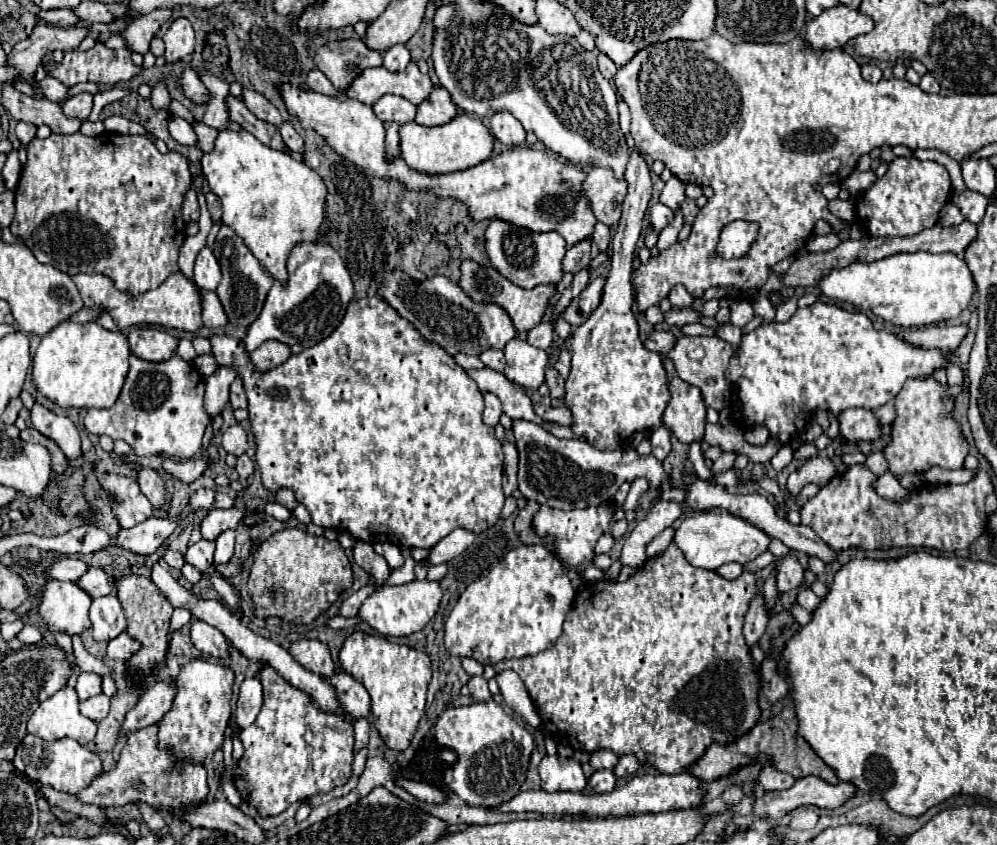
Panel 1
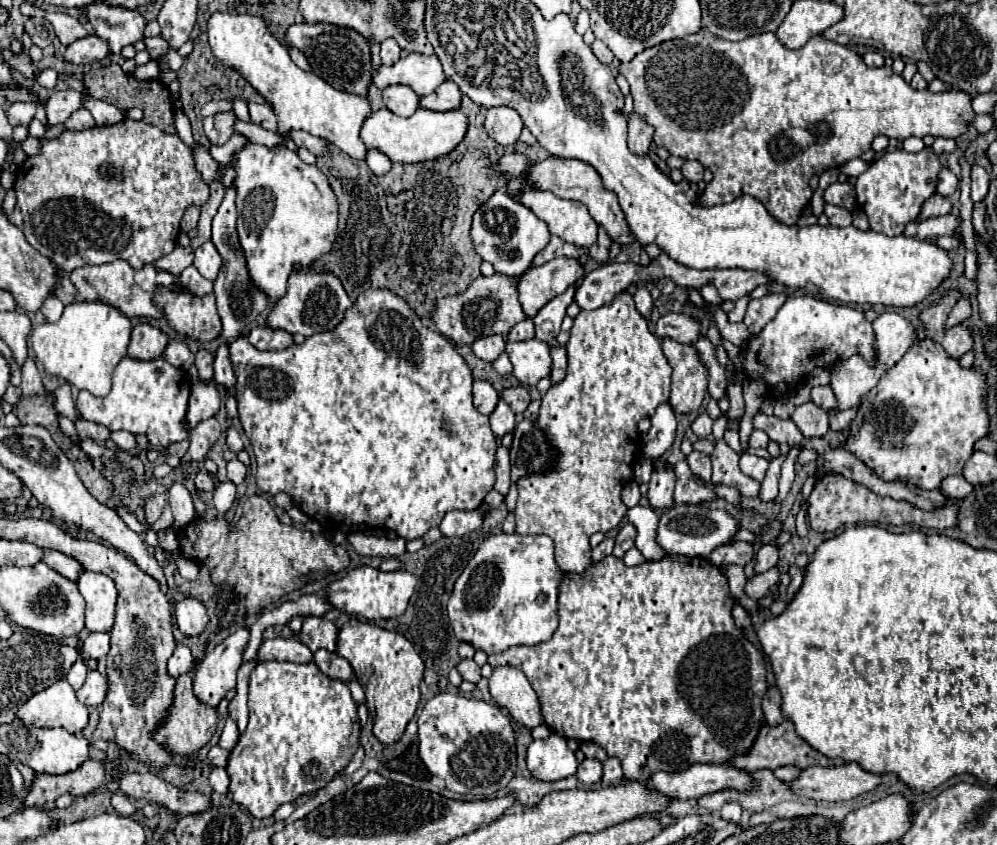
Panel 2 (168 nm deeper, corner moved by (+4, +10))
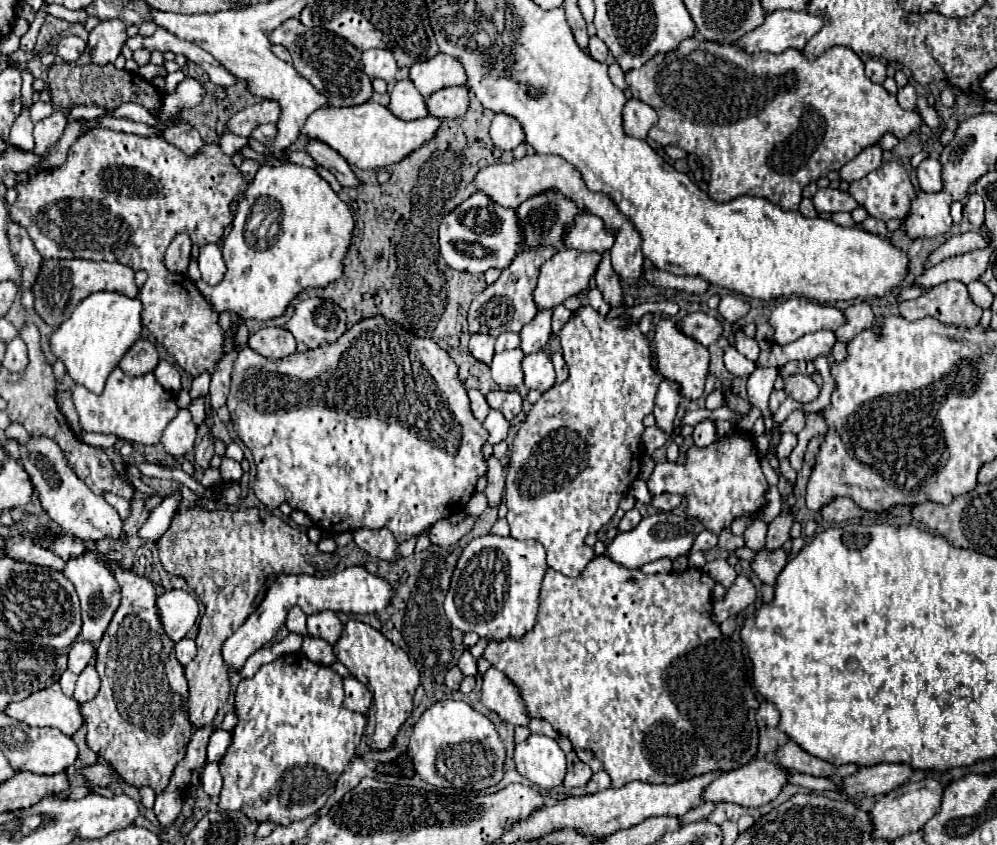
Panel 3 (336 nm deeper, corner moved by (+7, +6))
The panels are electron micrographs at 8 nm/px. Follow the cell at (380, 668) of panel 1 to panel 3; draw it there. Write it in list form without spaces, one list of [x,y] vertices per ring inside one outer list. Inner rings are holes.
[[[348,621],[344,625],[344,631],[334,645],[334,655],[358,681],[362,681],[372,691],[376,707],[376,727],[374,735],[368,737],[368,747],[376,751],[386,751],[392,745],[402,723],[412,713],[412,691],[416,691],[416,687],[420,685],[420,673],[410,663],[404,649],[396,647],[380,631],[362,621]]]

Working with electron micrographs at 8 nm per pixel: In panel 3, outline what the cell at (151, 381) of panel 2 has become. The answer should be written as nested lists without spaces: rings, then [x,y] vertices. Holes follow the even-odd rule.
[[[116,367],[106,381],[104,393],[96,395],[84,385],[76,385],[72,393],[82,429],[102,435],[116,435],[122,441],[138,445],[158,445],[164,427],[178,413],[174,395],[156,381],[154,373],[146,373],[142,377],[128,377],[120,367]]]

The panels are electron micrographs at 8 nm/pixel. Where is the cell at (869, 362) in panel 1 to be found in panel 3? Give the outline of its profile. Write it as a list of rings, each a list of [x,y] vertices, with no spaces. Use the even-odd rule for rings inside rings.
[[[790,297],[782,301],[770,315],[770,325],[776,331],[774,341],[778,345],[792,343],[798,337],[820,329],[838,329],[842,323],[842,311],[814,303],[806,297]]]

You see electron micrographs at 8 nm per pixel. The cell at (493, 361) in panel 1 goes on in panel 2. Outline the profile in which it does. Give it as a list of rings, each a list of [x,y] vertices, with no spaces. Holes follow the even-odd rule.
[[[491,335],[491,337],[481,337],[471,345],[473,353],[483,359],[483,361],[495,361],[503,351],[505,351],[505,341],[501,335]]]

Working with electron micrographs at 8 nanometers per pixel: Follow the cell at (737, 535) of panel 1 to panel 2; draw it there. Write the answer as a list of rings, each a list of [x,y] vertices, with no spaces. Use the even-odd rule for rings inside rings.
[[[673,505],[659,519],[657,543],[665,549],[665,553],[707,559],[717,547],[729,545],[739,529],[739,521],[723,509],[709,509],[703,505]]]

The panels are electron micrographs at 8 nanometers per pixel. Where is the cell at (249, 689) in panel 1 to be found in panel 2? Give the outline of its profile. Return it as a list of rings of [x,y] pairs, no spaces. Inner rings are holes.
[[[227,719],[225,721],[225,727],[223,727],[223,733],[221,733],[221,739],[219,739],[219,745],[225,747],[225,749],[233,749],[235,743],[239,739],[239,731],[237,731],[237,725],[233,719]]]

